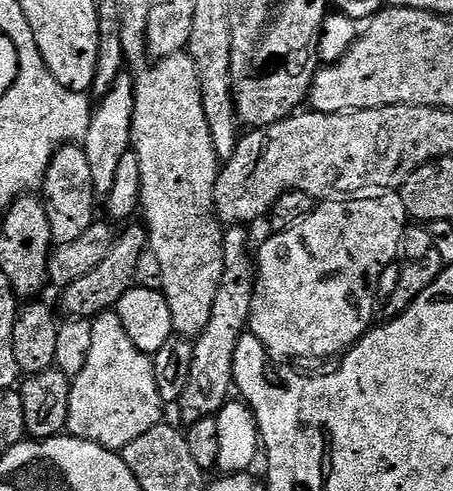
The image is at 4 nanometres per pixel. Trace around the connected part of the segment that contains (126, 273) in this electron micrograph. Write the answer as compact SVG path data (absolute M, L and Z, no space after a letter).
M128 225L123 235L118 235L111 247L109 256L89 272L89 276L81 276L81 280L73 280L73 284L62 287L63 310L75 320L94 320L98 314L107 310L114 310L115 305L135 285L135 273L137 272L137 260L141 260L143 253L149 249L149 235L146 225Z

